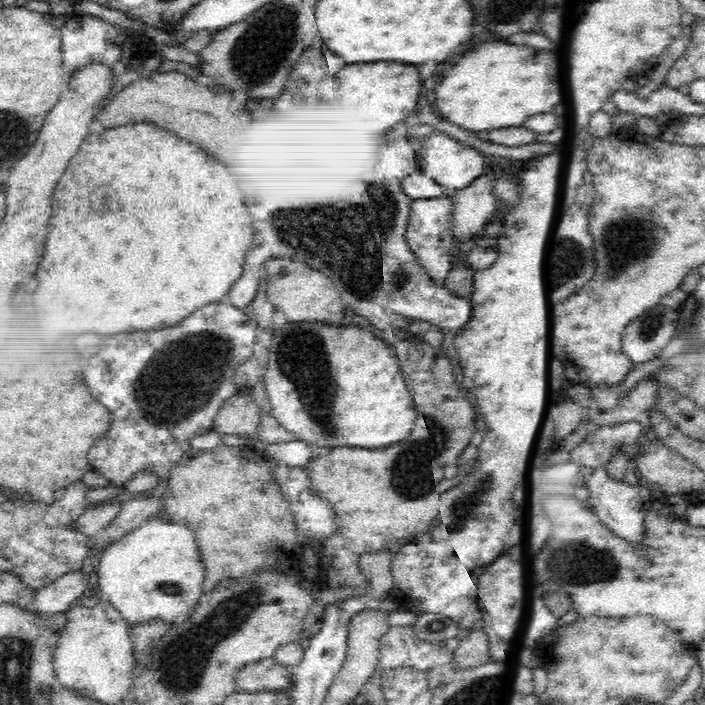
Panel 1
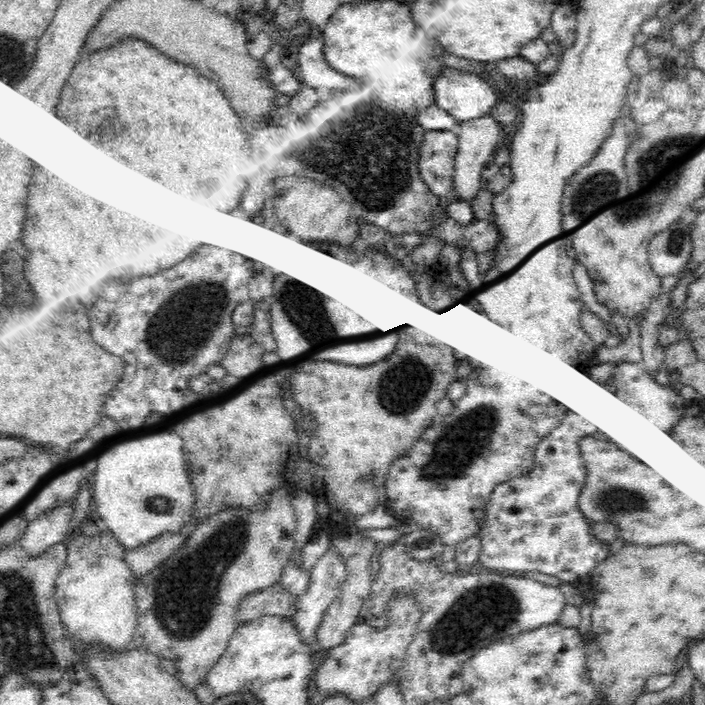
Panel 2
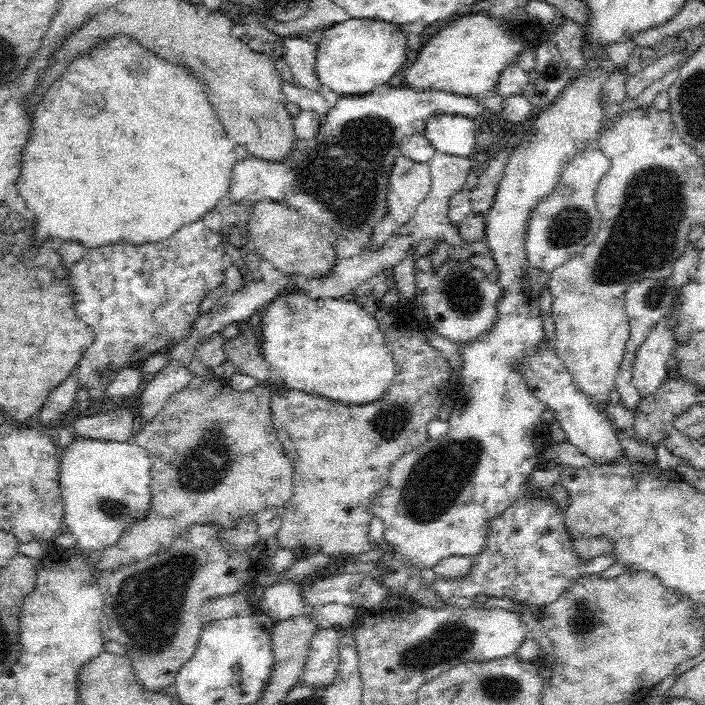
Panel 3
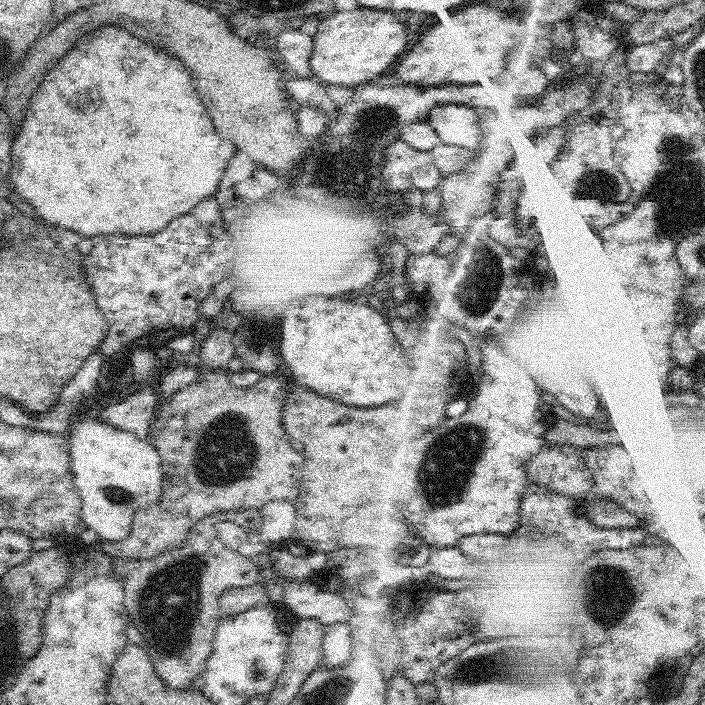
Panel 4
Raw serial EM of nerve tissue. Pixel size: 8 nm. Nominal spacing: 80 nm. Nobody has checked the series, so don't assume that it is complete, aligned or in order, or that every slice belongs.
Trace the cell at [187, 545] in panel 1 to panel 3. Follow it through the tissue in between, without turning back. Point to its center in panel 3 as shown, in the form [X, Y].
[105, 484]

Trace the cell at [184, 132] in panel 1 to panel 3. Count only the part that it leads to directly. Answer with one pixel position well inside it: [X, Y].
[243, 86]

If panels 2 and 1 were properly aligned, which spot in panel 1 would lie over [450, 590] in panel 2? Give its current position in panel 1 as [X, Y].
[458, 677]

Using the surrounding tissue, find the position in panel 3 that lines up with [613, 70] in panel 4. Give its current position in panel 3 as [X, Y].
[598, 100]

